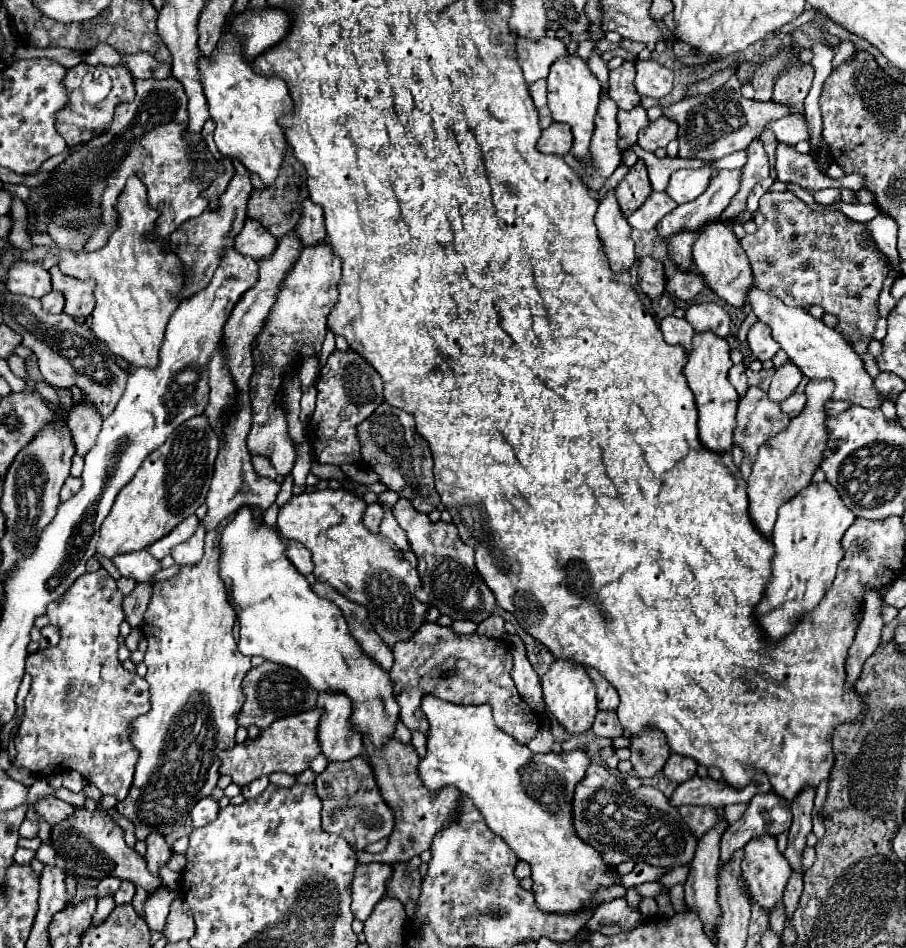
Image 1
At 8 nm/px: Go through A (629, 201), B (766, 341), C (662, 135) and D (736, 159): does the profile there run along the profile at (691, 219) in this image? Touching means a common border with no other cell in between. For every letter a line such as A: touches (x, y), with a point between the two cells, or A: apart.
A: apart
B: apart
C: apart
D: touches (728, 169)

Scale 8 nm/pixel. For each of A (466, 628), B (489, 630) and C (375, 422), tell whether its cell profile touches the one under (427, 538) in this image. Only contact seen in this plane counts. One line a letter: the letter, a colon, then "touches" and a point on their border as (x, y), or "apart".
A: touches (467, 619)
B: touches (484, 618)
C: touches (413, 505)

